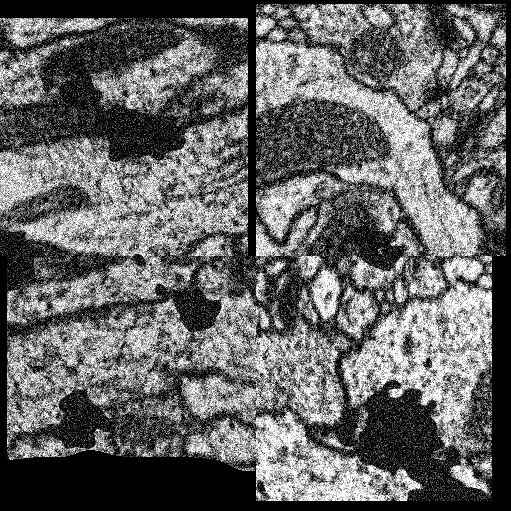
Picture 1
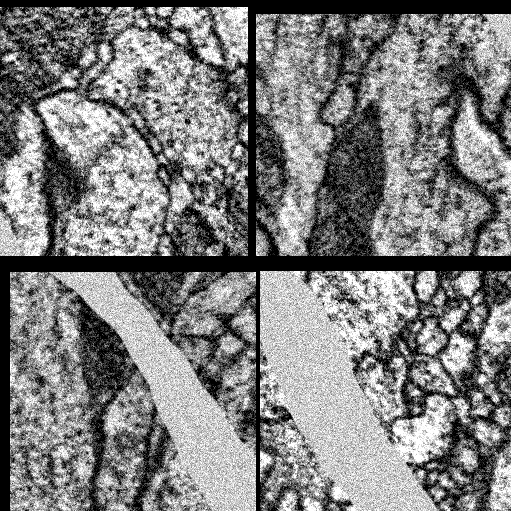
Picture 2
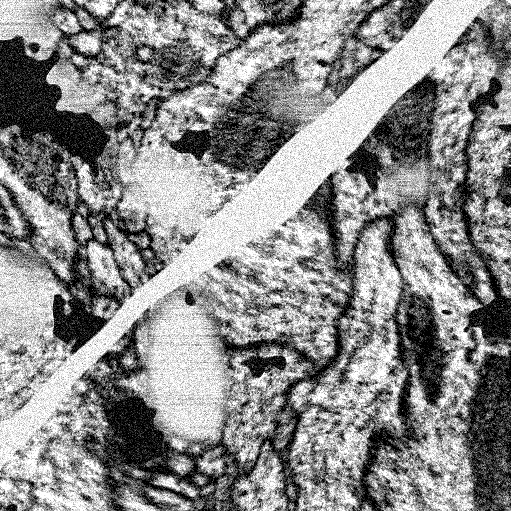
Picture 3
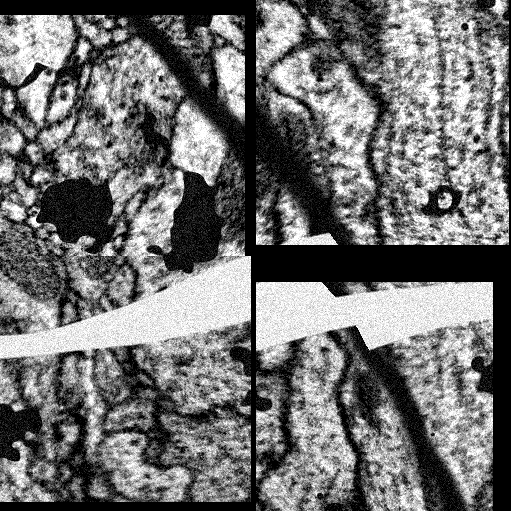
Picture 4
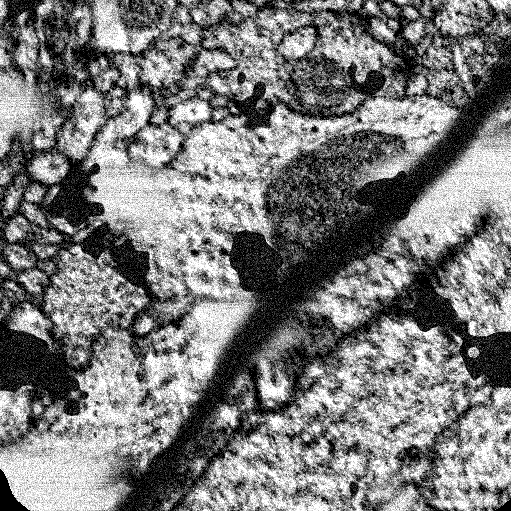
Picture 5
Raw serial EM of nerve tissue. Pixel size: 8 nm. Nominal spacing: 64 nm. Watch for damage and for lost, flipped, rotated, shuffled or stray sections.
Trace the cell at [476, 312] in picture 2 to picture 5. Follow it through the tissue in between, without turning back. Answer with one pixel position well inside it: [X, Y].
[106, 81]

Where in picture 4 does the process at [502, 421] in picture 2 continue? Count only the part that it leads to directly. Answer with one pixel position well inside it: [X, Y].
[45, 472]

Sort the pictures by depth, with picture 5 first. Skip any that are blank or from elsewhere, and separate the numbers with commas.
5, 1, 3, 4, 2

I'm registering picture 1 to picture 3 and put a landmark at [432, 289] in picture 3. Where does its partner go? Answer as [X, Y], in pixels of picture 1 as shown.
[185, 54]

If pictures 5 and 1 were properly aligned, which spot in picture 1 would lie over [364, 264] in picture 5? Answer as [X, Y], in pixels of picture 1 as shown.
[55, 289]

